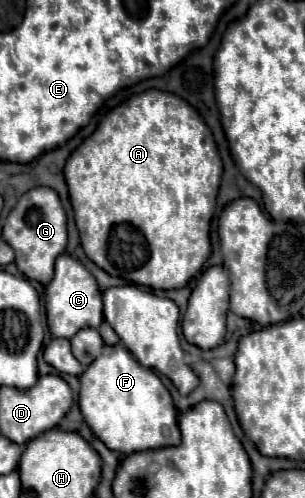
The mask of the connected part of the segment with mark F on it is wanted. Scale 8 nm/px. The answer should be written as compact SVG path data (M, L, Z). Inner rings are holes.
M105 346L101 356L79 376L79 408L93 434L109 448L121 454L143 452L145 448L165 448L181 442L177 432L177 408L161 378L141 366L123 346Z

